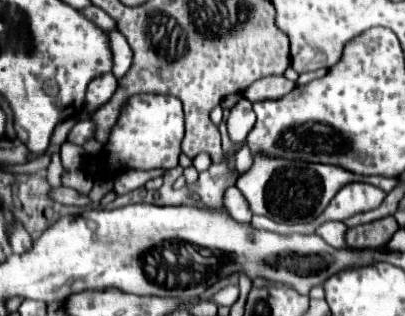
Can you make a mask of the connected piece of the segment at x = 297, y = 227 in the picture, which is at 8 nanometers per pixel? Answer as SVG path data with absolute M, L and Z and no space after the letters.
M353 182L343 186L335 198L329 202L329 206L311 222L307 224L277 224L271 218L263 218L263 216L253 216L251 224L255 228L263 228L263 230L273 230L279 234L313 234L323 222L327 220L345 220L351 218L359 212L367 212L377 208L385 198L385 192L371 186L371 184L363 184L363 182Z

